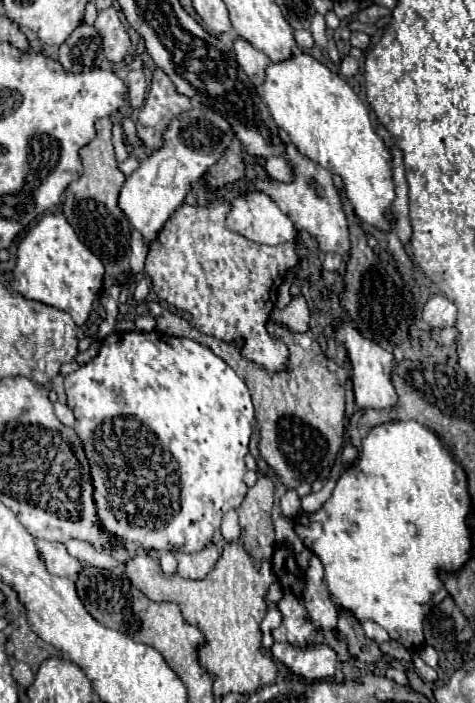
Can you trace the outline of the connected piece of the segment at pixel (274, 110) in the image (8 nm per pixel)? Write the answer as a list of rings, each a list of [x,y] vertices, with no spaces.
[[[302,52],[266,68],[262,98],[274,122],[288,132],[292,144],[312,162],[342,178],[346,198],[362,222],[382,232],[396,228],[396,218],[392,216],[396,186],[392,180],[390,152],[384,140],[374,132],[366,106],[338,74]]]

